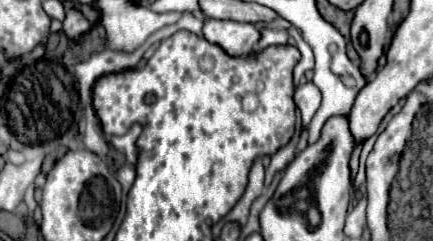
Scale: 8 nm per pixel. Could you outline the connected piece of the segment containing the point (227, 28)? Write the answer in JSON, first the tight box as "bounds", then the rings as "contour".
{"bounds":[203,20,261,56],"contour":[[[205,20],[203,36],[219,44],[231,56],[245,56],[251,54],[251,46],[255,46],[261,38],[261,32],[255,24],[235,22],[235,20]]]}

